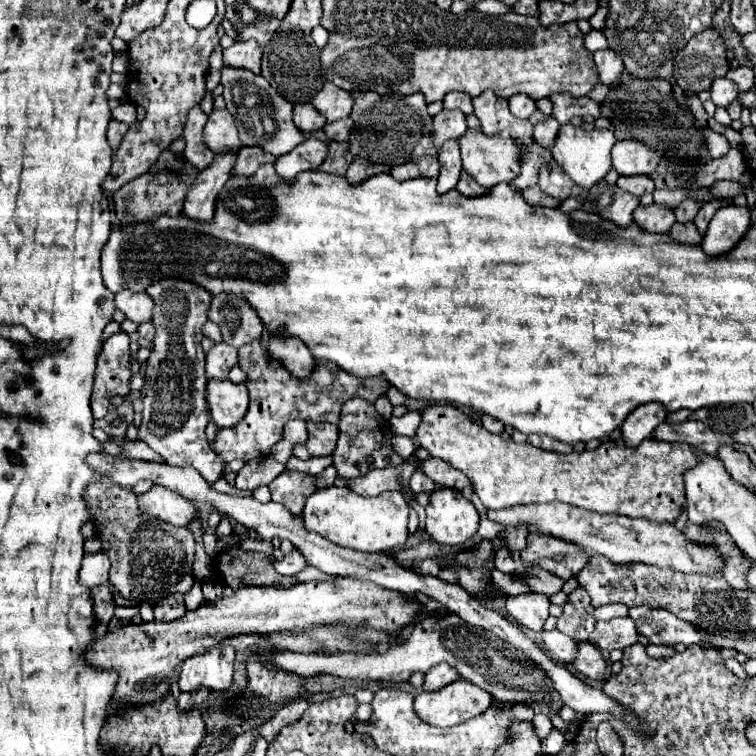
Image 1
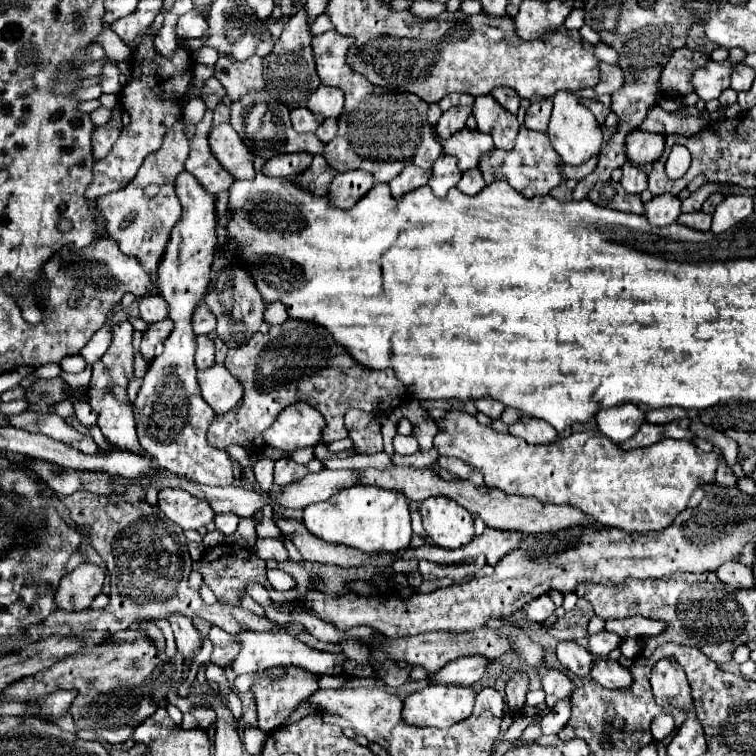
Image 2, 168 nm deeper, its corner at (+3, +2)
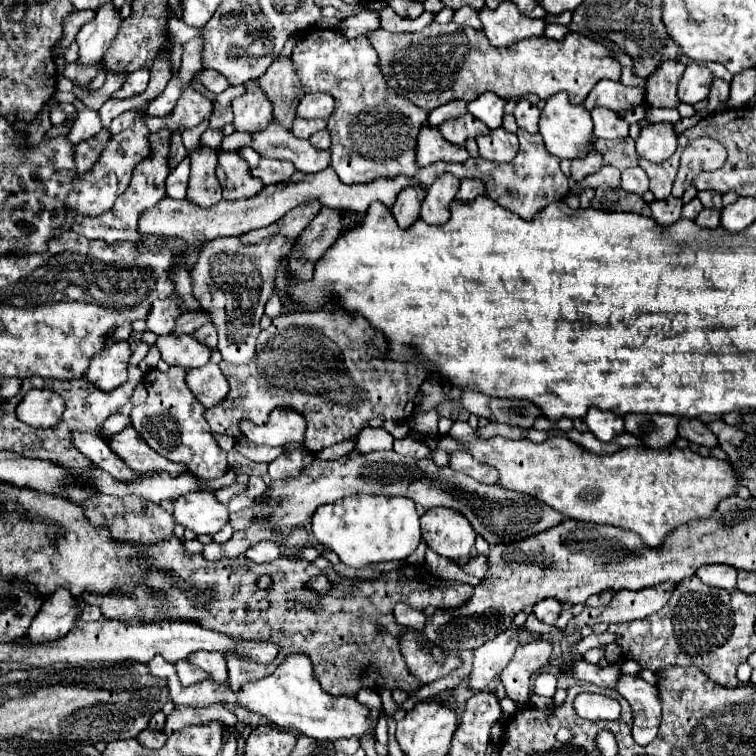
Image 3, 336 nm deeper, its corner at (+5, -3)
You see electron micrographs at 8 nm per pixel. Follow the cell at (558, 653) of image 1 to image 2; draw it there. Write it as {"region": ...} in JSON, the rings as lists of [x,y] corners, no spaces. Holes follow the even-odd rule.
{"region":[[[561,641],[557,647],[557,659],[565,669],[579,677],[587,677],[589,671],[593,669],[593,655],[579,643]]]}

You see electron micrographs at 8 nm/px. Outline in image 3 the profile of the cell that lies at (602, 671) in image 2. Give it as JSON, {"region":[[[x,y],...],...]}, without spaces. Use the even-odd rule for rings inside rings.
{"region":[[[627,674],[619,676],[619,686],[615,688],[633,708],[633,740],[641,746],[651,744],[661,722],[657,688],[653,684],[647,684],[639,676]]]}

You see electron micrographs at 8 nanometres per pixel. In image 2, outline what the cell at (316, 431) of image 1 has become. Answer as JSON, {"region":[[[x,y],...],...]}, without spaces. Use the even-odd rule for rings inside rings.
{"region":[[[297,401],[277,415],[277,421],[263,433],[263,439],[271,447],[295,451],[315,447],[321,441],[323,427],[325,419],[321,413],[317,413],[317,409],[313,409],[309,403]]]}

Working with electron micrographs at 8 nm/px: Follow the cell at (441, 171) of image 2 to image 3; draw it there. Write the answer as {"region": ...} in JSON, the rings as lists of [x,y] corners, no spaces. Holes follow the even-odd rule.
{"region":[[[451,172],[439,174],[439,178],[427,188],[421,202],[421,218],[427,224],[445,224],[449,220],[449,204],[459,190],[459,178]]]}

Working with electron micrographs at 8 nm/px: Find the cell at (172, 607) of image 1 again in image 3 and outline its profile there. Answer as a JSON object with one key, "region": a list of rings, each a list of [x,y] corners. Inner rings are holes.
{"region":[[[197,652],[197,660],[193,662],[195,666],[211,672],[215,682],[225,682],[227,680],[227,666],[225,666],[225,658],[221,654],[213,654],[213,652]]]}

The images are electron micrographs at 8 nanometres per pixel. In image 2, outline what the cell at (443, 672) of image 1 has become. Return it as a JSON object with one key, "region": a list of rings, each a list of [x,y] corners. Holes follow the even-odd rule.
{"region":[[[461,657],[461,661],[445,665],[445,669],[435,673],[435,677],[439,685],[475,685],[485,677],[487,663],[487,657]]]}

